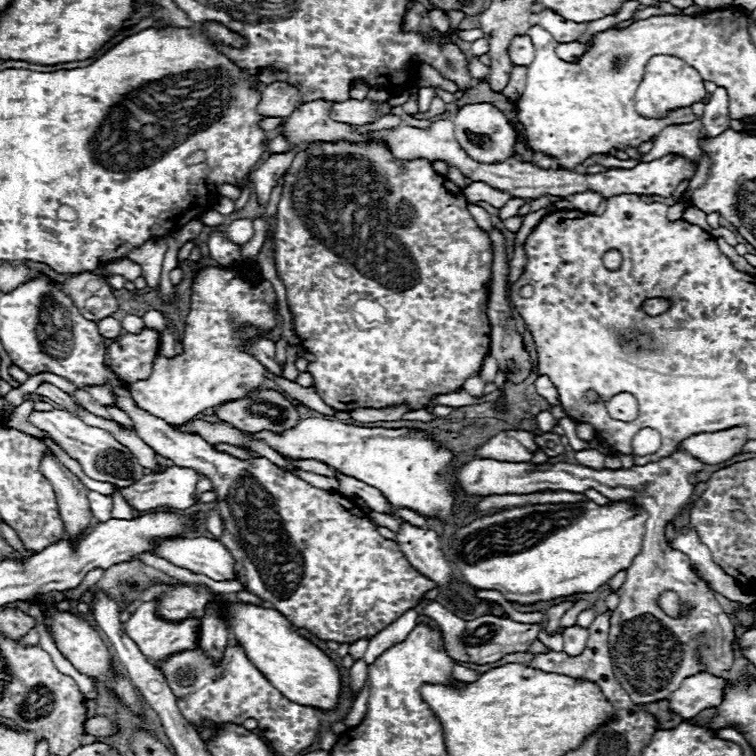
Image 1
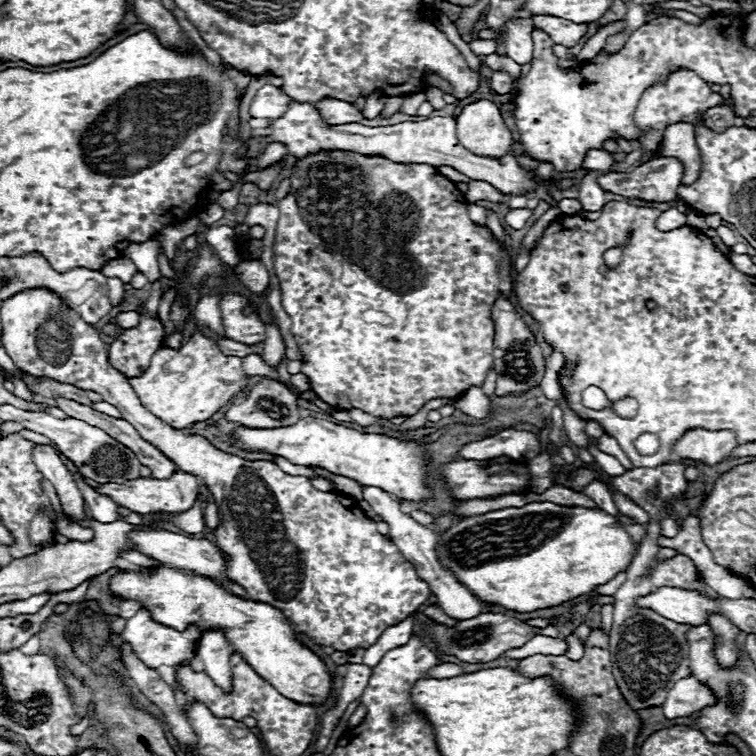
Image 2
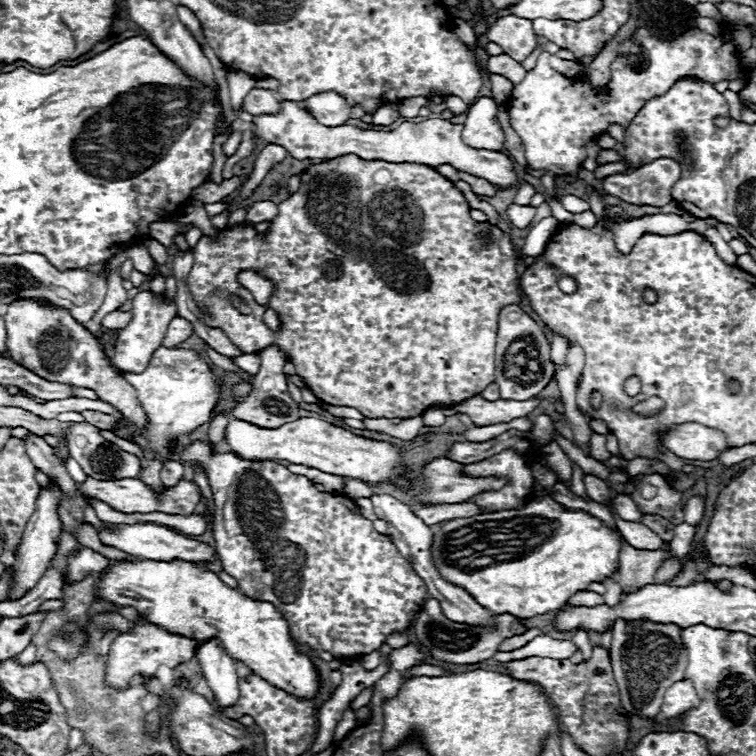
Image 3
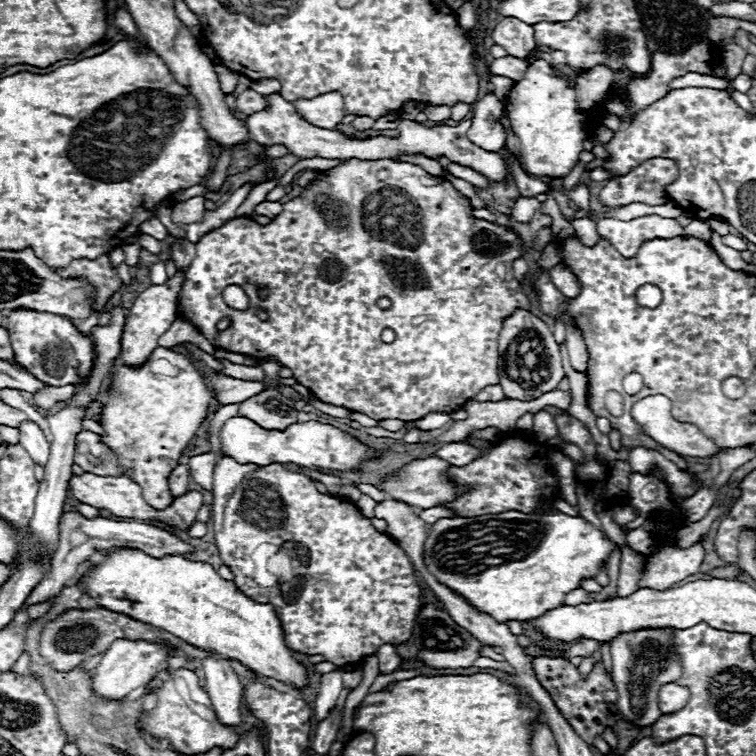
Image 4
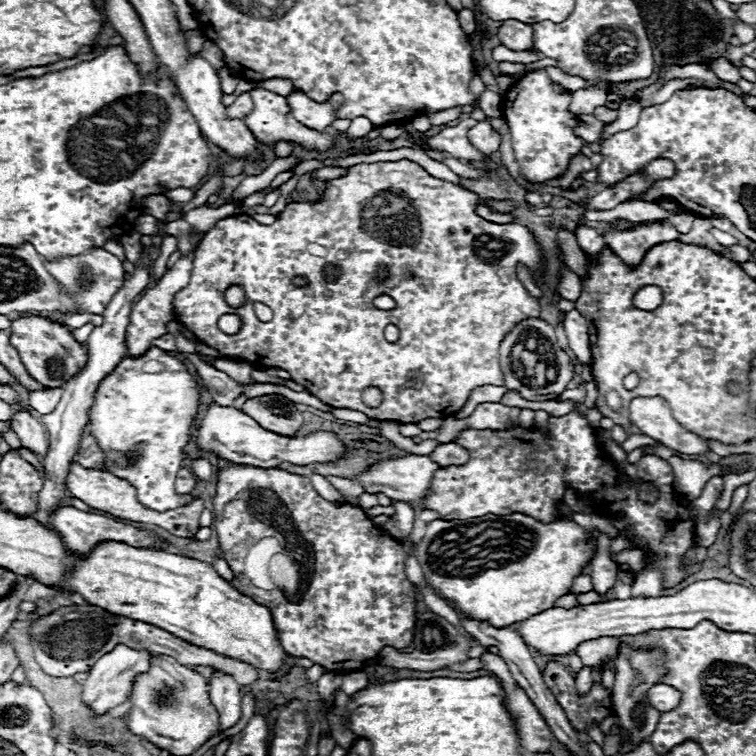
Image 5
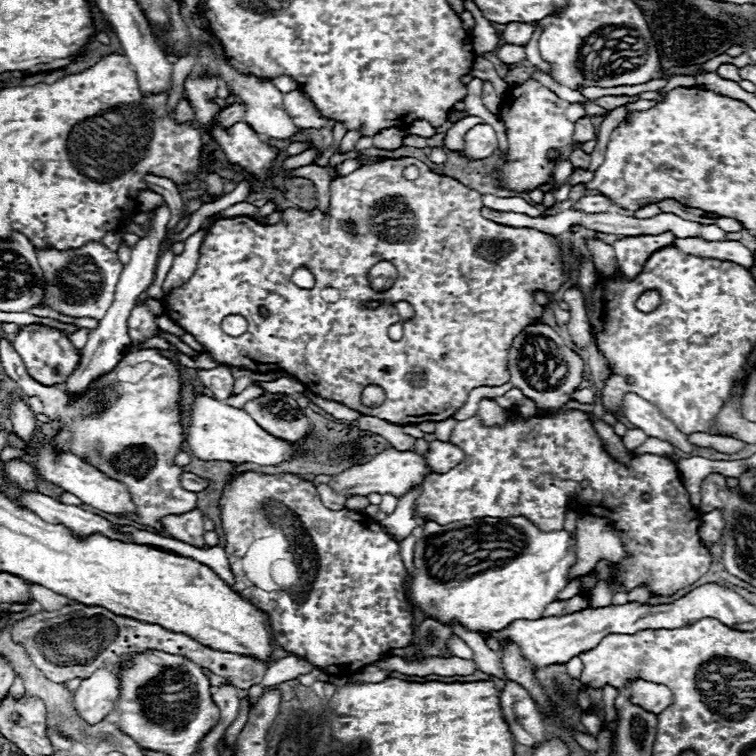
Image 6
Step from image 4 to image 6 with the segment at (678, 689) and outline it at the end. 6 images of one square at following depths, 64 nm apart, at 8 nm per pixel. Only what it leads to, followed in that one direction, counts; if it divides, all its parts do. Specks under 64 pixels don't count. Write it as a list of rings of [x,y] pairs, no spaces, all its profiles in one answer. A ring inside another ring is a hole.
[[[636,680],[630,686],[630,702],[636,706],[642,706],[652,714],[660,714],[664,708],[672,704],[672,692],[660,684]]]

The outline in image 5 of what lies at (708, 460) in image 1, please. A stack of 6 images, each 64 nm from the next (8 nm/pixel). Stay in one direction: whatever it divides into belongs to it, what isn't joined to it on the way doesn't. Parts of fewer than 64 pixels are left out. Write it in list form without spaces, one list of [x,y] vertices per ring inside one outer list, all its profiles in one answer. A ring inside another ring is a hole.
[[[634,398],[628,406],[628,418],[642,434],[662,442],[664,446],[680,454],[702,454],[710,448],[698,434],[684,430],[670,414],[668,404],[662,398]]]

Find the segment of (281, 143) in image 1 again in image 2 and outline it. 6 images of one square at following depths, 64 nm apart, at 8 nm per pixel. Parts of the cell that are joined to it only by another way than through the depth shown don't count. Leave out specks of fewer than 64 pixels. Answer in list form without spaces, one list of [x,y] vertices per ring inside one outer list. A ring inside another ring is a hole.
[[[270,142],[266,146],[266,150],[256,158],[256,170],[266,170],[270,164],[278,162],[280,158],[284,158],[288,154],[286,146],[280,144],[280,142]]]

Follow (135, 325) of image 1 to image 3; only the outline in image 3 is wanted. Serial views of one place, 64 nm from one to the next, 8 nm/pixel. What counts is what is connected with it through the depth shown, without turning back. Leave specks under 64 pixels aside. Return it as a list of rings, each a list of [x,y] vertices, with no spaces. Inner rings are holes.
[[[116,310],[116,312],[110,312],[110,314],[102,320],[102,326],[104,326],[104,328],[114,328],[114,330],[118,330],[118,328],[124,328],[130,320],[132,320],[132,312],[120,312],[120,310]]]

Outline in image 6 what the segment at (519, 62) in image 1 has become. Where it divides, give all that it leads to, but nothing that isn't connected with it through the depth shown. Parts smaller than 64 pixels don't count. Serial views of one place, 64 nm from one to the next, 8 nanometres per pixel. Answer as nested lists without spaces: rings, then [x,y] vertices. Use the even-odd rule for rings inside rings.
[[[510,22],[506,24],[506,30],[502,34],[502,38],[508,42],[508,44],[528,44],[530,36],[534,32],[534,26],[532,24],[526,24],[526,22]]]

